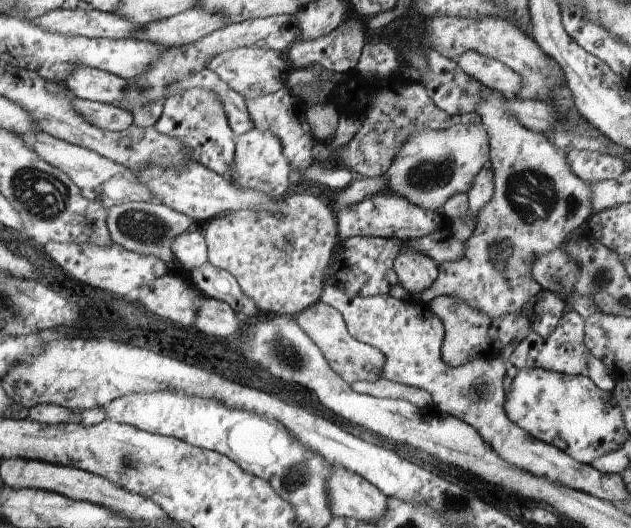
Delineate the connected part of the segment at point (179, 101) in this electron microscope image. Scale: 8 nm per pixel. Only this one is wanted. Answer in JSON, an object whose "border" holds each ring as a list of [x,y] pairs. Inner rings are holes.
{"border":[[[195,87],[181,94],[166,96],[161,116],[154,127],[161,134],[169,135],[171,138],[180,138],[185,150],[189,153],[189,158],[193,161],[209,167],[220,175],[229,172],[233,158],[233,145],[237,137],[228,124],[221,98],[215,92],[207,88]]]}

